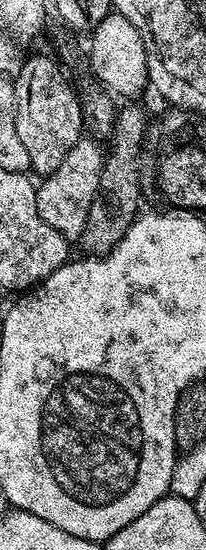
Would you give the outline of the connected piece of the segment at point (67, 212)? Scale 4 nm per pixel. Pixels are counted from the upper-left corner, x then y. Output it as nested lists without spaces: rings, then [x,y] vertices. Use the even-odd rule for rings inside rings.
[[[89,139],[77,141],[72,147],[72,151],[68,151],[68,155],[64,155],[60,167],[52,174],[43,176],[37,186],[36,207],[40,211],[40,219],[44,219],[44,223],[48,223],[53,229],[60,231],[60,235],[64,235],[67,239],[78,239],[84,231],[89,207],[96,198],[97,188],[100,187],[103,160],[103,146],[101,149],[96,142],[89,141]]]

